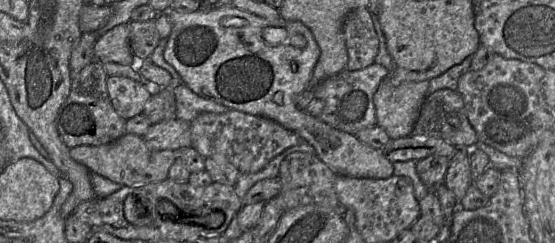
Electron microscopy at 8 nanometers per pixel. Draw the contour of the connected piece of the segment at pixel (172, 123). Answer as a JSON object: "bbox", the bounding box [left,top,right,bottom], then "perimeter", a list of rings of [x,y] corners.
{"bbox":[141,118,191,152],"perimeter":[[[178,118],[165,119],[152,125],[141,138],[152,151],[178,152],[191,147],[190,123]]]}

